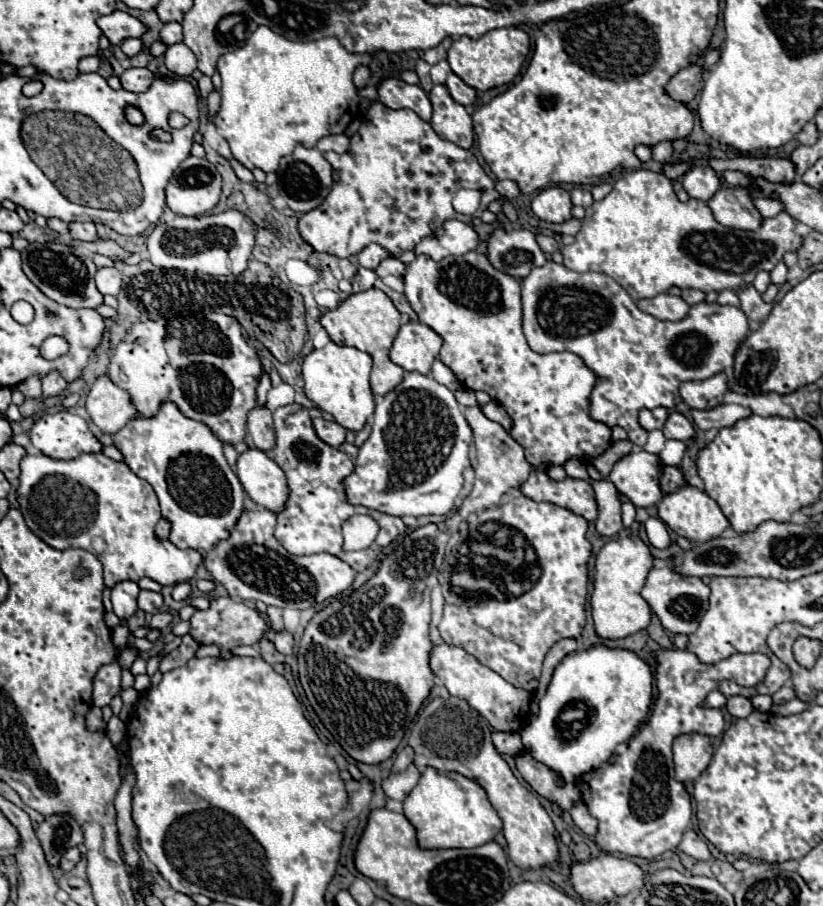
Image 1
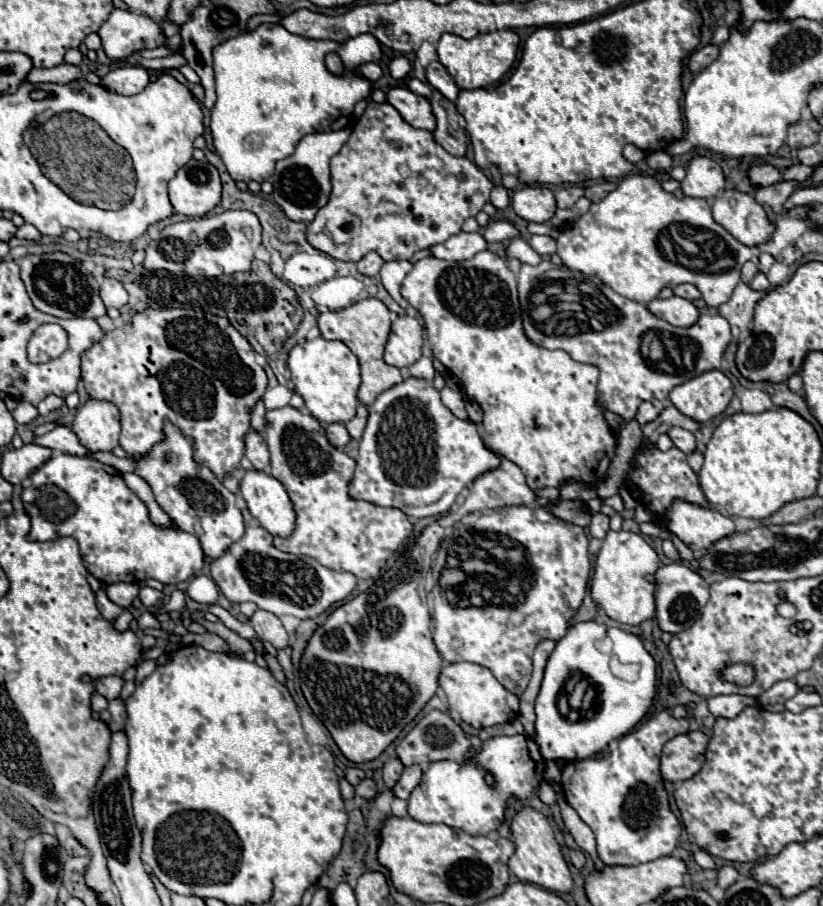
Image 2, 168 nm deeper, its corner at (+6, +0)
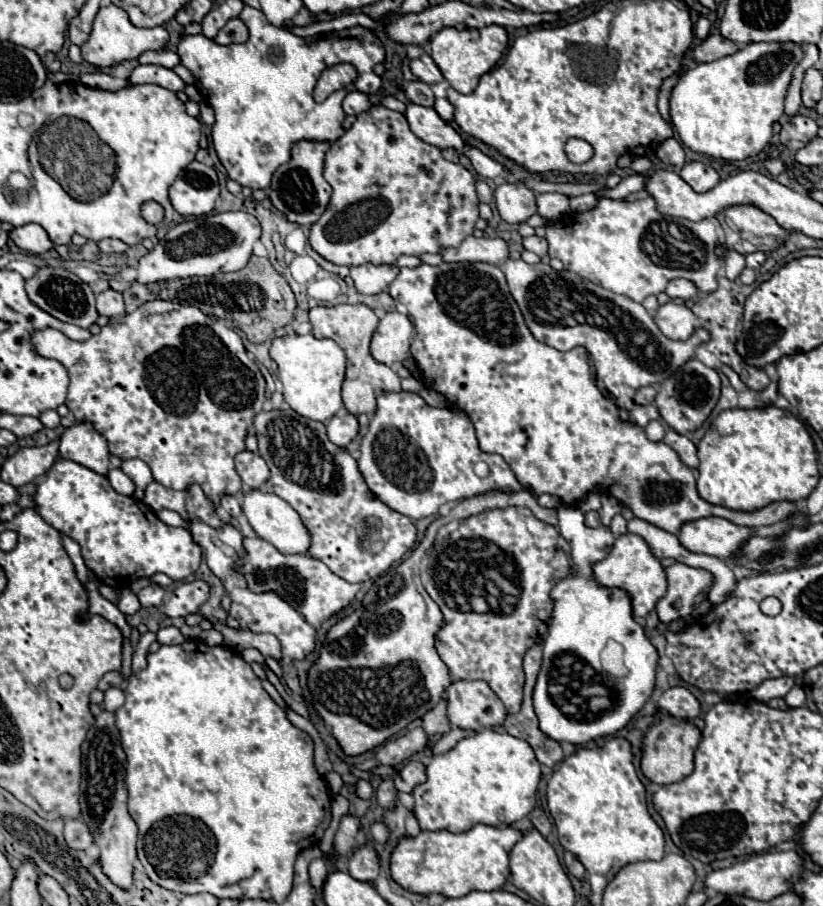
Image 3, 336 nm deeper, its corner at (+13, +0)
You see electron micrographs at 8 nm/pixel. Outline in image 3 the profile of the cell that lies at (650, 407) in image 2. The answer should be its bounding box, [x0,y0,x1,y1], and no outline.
[634,387,656,405]

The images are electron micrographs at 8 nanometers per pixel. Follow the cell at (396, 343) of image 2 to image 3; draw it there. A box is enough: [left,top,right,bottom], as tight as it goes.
[370,311,414,365]

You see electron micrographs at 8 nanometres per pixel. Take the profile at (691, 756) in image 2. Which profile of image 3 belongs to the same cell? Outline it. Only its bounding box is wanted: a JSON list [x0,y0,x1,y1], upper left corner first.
[642,713,700,785]

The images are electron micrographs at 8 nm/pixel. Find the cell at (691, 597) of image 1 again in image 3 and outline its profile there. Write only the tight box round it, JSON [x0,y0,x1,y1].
[656,563,714,625]

